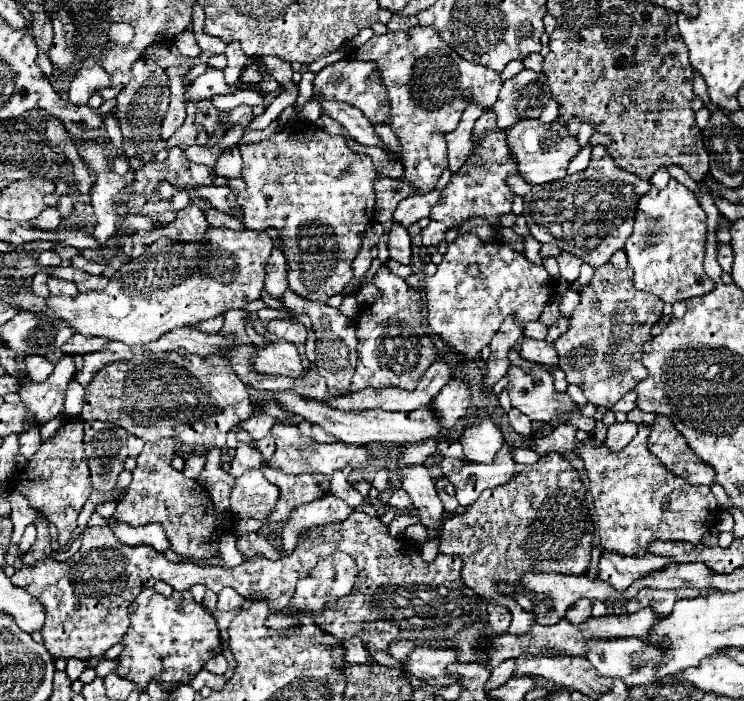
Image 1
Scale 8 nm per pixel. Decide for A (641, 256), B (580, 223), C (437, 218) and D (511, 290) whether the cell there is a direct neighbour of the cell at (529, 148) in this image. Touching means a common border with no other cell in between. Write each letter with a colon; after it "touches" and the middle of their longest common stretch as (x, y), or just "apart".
A: apart
B: touches (550, 181)
C: touches (511, 153)
D: apart

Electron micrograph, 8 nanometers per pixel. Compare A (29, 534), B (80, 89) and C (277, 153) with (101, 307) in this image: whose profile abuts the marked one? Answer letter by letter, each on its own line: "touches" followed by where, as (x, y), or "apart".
A: apart
B: apart
C: touches (254, 229)

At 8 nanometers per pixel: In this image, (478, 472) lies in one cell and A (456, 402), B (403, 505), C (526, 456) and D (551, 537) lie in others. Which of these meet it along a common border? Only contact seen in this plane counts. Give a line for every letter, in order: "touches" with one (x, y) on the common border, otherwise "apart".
A: apart
B: apart
C: touches (513, 455)
D: touches (496, 487)

